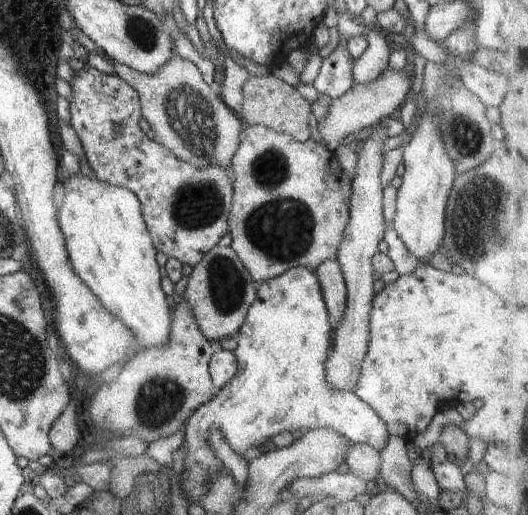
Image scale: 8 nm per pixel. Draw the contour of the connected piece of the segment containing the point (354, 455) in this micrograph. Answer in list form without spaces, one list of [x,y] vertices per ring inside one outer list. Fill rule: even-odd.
[[[350,444],[345,451],[349,472],[365,482],[377,479],[381,470],[381,455],[368,444]]]

